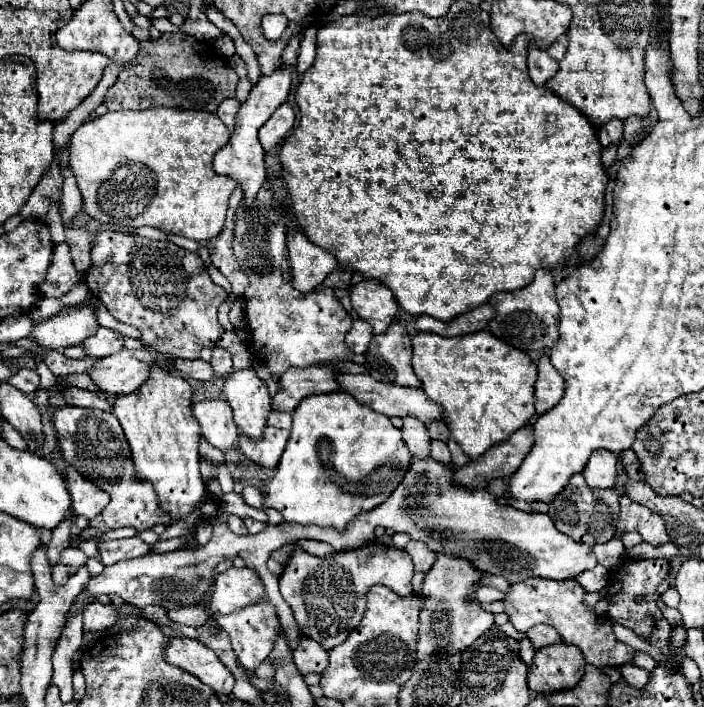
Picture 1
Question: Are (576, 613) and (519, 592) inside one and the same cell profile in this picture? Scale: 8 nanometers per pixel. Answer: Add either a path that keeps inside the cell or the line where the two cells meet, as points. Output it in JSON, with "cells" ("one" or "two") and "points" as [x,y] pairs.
{"cells":"one","points":[[548,604]]}

